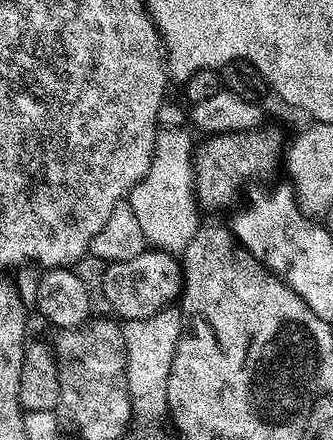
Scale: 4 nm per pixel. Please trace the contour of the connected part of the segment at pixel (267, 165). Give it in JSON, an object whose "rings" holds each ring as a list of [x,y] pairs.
{"rings":[[[261,126],[250,132],[218,132],[207,137],[204,145],[194,152],[194,183],[196,186],[196,203],[201,209],[224,208],[236,196],[243,180],[256,180],[259,176],[268,176],[279,165],[286,148],[286,139],[276,128]]]}

